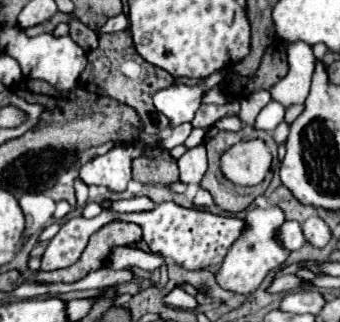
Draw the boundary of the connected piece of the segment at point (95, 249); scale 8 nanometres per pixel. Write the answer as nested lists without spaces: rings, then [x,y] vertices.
[[[135,223],[105,225],[97,233],[91,235],[89,245],[85,247],[85,251],[77,263],[73,263],[67,269],[49,271],[49,273],[35,271],[31,279],[47,281],[47,283],[75,283],[75,281],[87,277],[91,271],[101,269],[107,263],[107,257],[113,251],[113,247],[137,245],[139,241],[141,241],[141,229]]]

